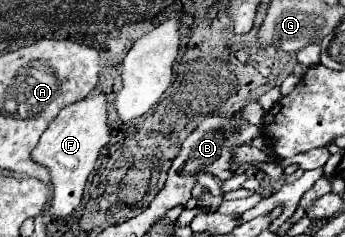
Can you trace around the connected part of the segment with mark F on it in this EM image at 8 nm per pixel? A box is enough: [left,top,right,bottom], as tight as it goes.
[32,92,110,220]

